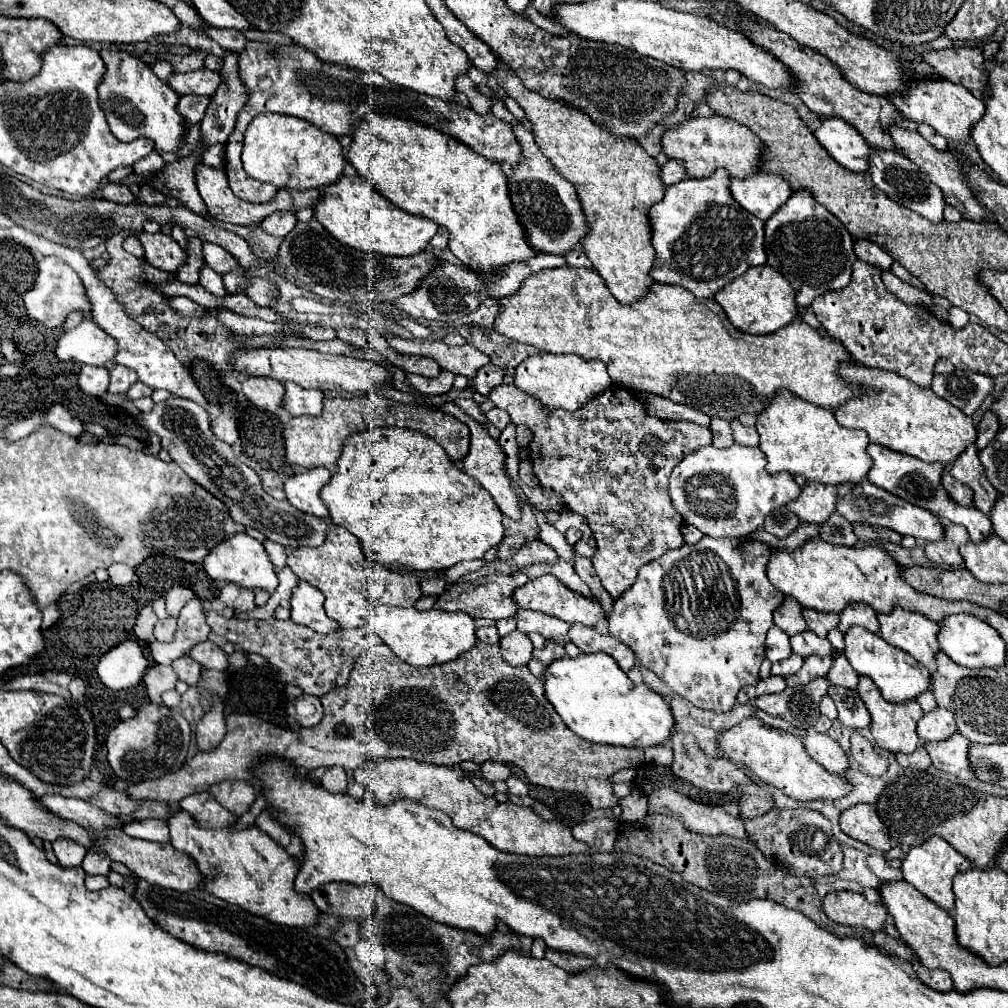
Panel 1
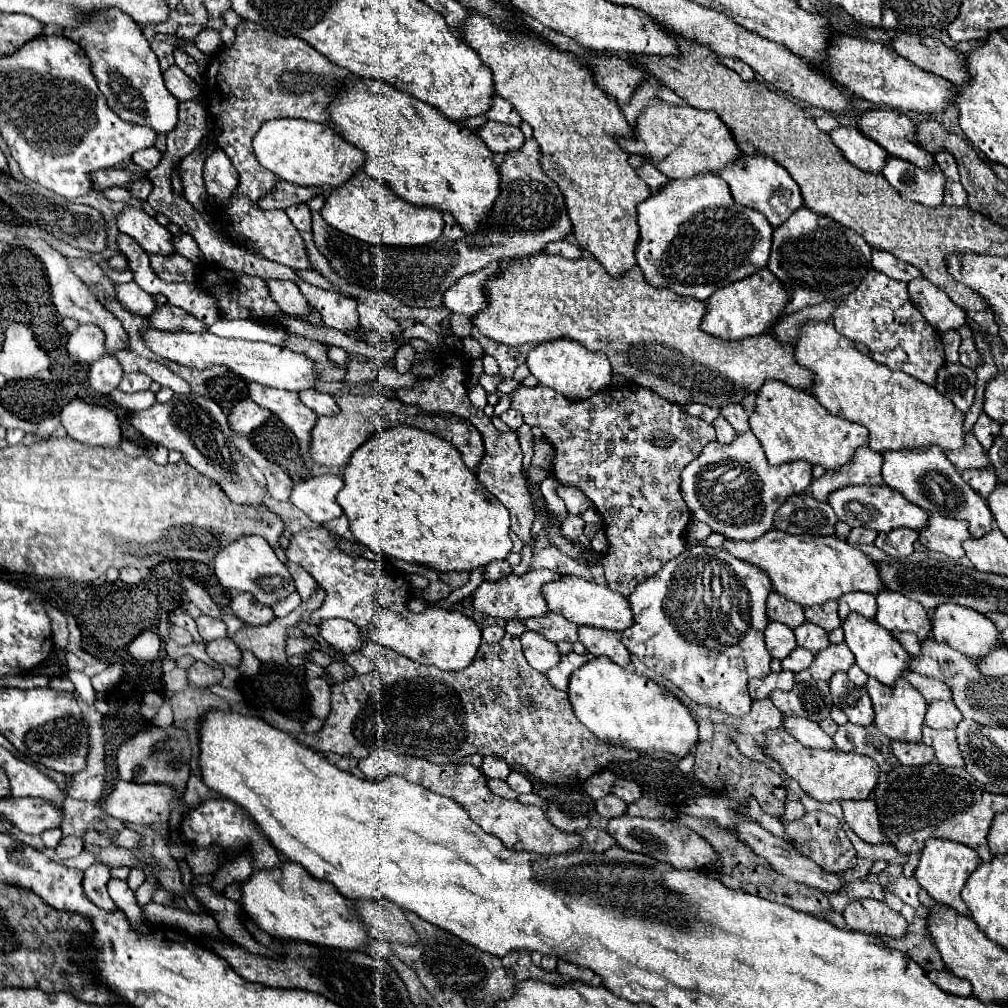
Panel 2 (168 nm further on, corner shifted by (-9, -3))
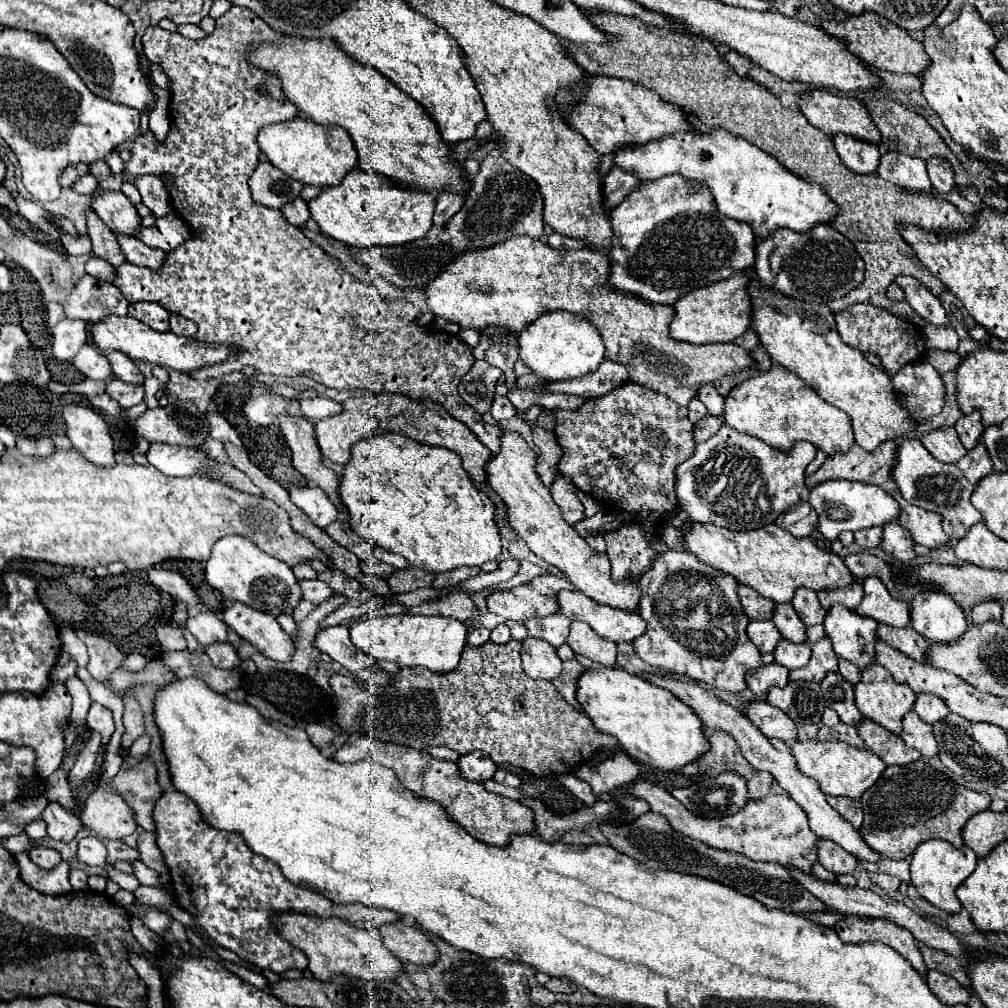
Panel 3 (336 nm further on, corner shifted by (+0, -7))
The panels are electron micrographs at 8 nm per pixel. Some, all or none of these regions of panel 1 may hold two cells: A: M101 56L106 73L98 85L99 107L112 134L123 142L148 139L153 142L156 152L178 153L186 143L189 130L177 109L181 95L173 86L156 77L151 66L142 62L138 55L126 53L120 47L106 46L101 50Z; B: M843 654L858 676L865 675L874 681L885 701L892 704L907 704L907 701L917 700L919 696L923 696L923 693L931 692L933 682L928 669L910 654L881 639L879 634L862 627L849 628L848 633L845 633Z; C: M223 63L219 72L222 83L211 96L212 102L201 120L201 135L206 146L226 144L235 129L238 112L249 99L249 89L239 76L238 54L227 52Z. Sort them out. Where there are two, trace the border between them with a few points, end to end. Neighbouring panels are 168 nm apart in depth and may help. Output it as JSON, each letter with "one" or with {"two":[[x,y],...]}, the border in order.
{"A":"one","B":"one","C":"one"}

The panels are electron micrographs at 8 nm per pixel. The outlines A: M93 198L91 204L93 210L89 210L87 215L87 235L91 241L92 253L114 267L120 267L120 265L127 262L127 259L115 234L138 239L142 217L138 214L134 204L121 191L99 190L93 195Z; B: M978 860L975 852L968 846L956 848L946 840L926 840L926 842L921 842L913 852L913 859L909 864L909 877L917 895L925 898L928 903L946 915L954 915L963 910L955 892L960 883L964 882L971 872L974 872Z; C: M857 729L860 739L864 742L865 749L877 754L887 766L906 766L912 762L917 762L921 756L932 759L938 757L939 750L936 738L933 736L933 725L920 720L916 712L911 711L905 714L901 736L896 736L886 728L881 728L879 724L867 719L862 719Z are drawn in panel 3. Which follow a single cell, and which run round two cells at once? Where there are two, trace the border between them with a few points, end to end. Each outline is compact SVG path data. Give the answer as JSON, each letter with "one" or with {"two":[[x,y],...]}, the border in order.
{"A":{"two":[[92,211],[103,223],[115,233]]},"B":"one","C":{"two":[[900,736],[908,746],[917,749],[921,755]]}}

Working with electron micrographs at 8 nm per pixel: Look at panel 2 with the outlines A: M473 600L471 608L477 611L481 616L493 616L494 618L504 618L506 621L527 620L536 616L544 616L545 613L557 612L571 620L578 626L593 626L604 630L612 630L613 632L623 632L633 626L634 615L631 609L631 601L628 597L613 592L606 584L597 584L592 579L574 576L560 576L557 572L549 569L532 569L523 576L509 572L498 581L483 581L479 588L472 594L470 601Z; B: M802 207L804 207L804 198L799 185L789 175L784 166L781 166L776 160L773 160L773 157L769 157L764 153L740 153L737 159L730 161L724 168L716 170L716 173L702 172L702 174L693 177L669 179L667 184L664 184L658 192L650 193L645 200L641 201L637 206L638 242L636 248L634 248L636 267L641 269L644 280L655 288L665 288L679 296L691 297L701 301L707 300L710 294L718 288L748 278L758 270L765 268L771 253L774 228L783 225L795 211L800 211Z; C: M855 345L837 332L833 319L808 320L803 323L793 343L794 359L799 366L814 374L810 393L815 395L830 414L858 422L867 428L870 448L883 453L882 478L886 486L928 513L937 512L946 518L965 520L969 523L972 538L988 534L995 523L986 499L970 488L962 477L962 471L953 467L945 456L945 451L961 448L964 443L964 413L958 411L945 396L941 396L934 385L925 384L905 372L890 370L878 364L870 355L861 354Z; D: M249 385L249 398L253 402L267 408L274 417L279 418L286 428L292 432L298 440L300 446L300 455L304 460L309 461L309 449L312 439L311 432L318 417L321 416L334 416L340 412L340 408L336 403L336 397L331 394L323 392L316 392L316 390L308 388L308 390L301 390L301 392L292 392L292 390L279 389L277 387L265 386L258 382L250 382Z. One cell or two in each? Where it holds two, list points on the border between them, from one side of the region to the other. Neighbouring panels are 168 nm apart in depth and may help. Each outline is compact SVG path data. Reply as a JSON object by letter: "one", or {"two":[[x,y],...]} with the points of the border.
{"A":{"two":[[560,577],[547,582],[541,588],[546,605],[550,610]]},"B":{"two":[[715,174],[727,184],[729,195],[736,203],[758,211],[773,228]]},"C":{"two":[[944,451],[934,444],[920,448],[903,447],[883,453]]},"D":{"two":[[298,393],[298,398],[318,416]]}}

